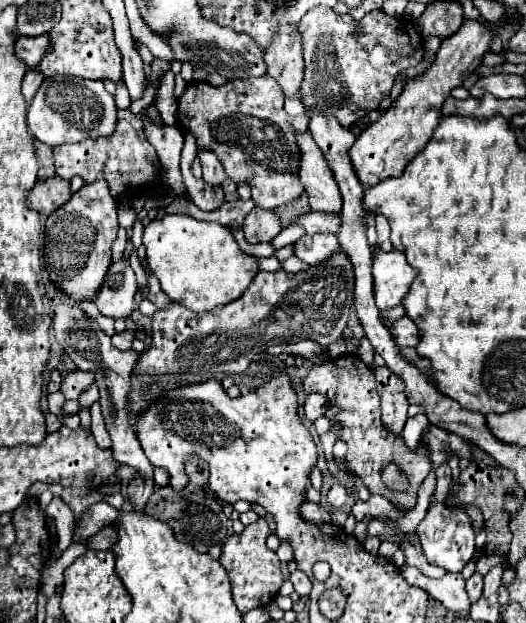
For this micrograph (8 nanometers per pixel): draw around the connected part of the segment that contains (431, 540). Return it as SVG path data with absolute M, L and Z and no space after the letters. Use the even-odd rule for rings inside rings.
M432 499L430 507L428 507L428 515L426 519L418 525L416 533L420 537L420 545L422 551L428 559L428 563L444 567L450 573L460 573L464 569L464 565L472 559L476 547L474 547L474 531L470 527L470 517L466 515L466 511L462 509L446 509L444 503Z

